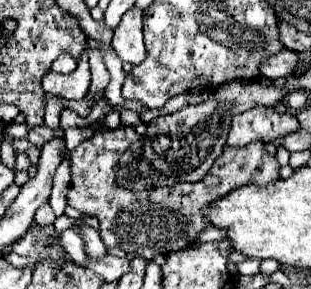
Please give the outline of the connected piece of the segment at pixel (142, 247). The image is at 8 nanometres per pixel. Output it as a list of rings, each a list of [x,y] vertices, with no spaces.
[[[117,126],[115,130],[99,130],[71,152],[71,188],[67,204],[87,216],[99,218],[99,234],[107,248],[119,246],[127,256],[153,260],[159,254],[169,254],[197,244],[199,234],[209,226],[205,222],[205,206],[241,186],[265,186],[279,178],[279,162],[269,154],[261,142],[251,142],[245,148],[225,146],[213,168],[201,182],[177,184],[171,188],[149,188],[131,192],[115,182],[115,166],[123,152],[137,142],[139,134],[131,126]]]

